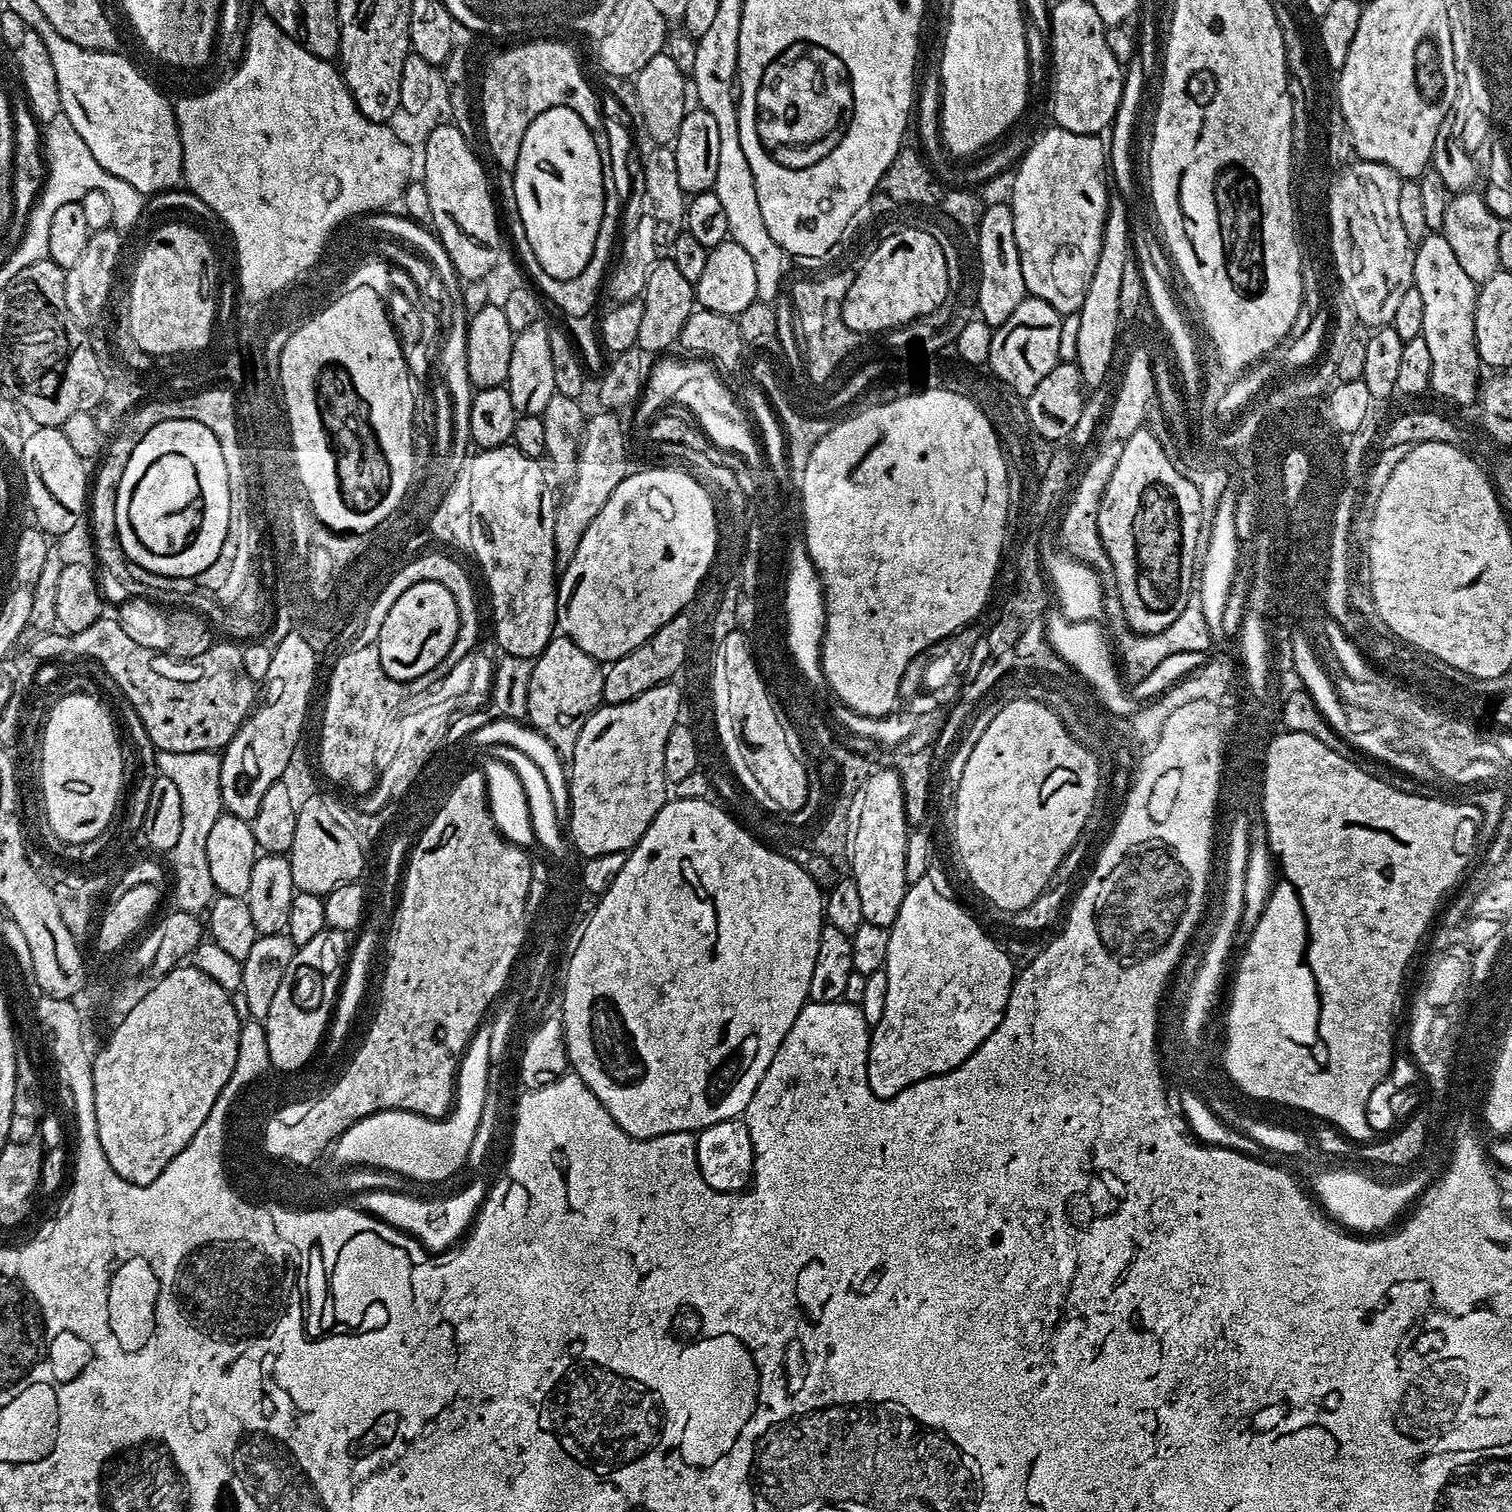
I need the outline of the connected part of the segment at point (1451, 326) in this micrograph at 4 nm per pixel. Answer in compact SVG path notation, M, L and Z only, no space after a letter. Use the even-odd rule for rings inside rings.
M1429 234L1421 244L1415 245L1414 251L1412 279L1422 298L1422 335L1430 349L1430 359L1434 361L1431 391L1456 404L1468 404L1471 400L1473 403L1482 380L1482 365L1474 334L1478 284L1462 270L1450 242L1442 234Z

